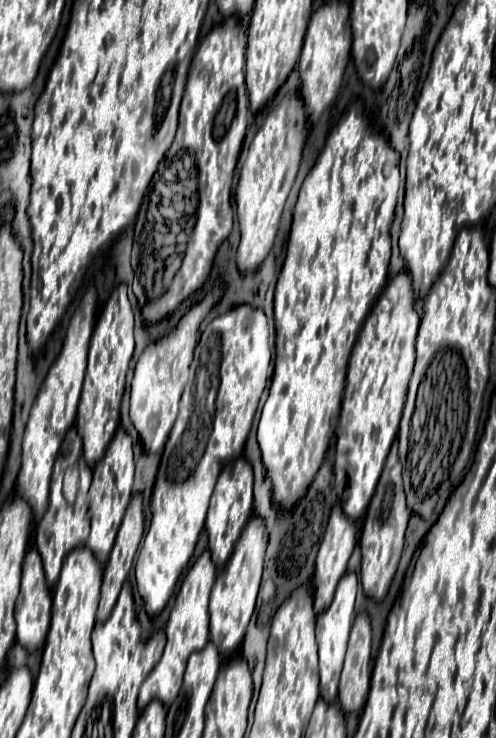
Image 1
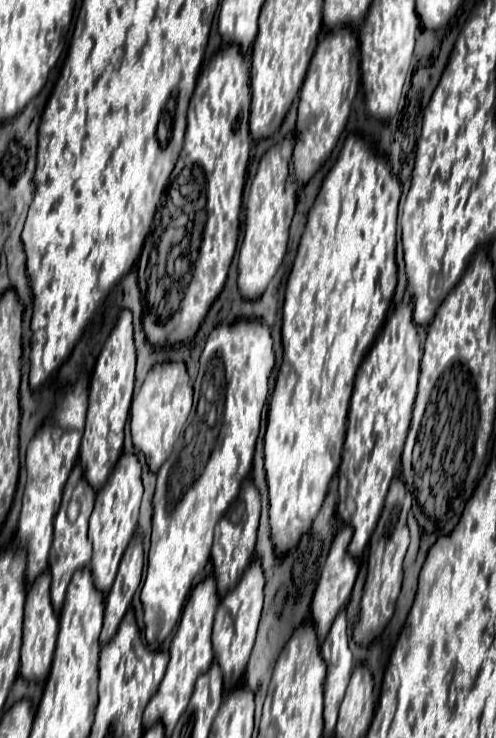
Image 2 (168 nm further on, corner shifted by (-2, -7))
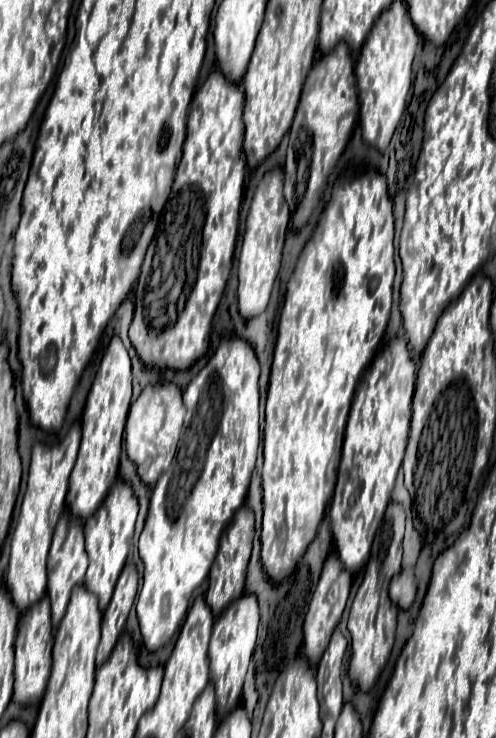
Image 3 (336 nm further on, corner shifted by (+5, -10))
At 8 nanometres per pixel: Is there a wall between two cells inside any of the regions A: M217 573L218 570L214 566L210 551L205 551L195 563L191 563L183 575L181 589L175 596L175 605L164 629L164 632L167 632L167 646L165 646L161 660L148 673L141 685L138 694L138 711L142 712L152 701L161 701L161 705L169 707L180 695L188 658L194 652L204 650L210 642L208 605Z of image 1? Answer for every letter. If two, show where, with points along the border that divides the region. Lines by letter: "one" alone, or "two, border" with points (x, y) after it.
A: one

